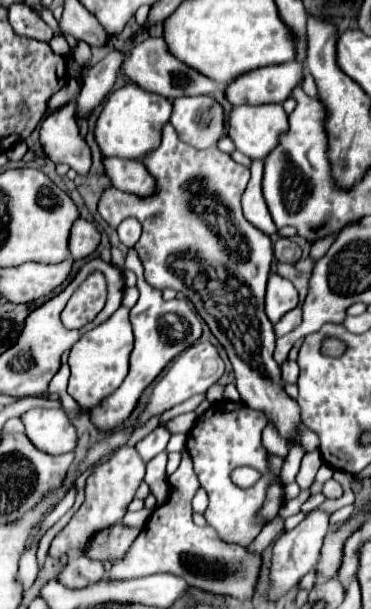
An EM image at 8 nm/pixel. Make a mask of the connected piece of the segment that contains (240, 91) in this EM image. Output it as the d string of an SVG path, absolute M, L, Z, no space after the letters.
M289 62L289 66L265 66L253 74L245 74L241 82L227 84L227 98L231 104L267 104L285 102L291 92L303 84L303 62Z

